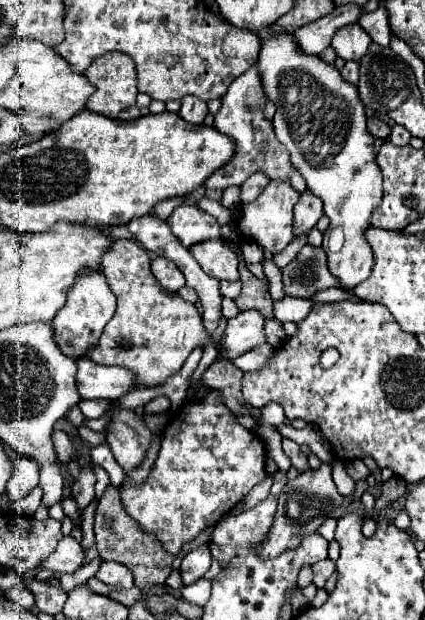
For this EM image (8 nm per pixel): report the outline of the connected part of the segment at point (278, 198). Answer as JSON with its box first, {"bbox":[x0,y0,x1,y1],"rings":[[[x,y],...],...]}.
{"bbox":[235,179,299,255],"rings":[[[275,179],[263,189],[263,193],[255,201],[243,203],[239,207],[239,219],[235,221],[235,227],[237,227],[241,237],[253,239],[259,247],[263,247],[265,251],[277,255],[295,239],[293,207],[295,207],[297,201],[299,201],[299,191],[295,191],[291,187],[291,183]]]}

